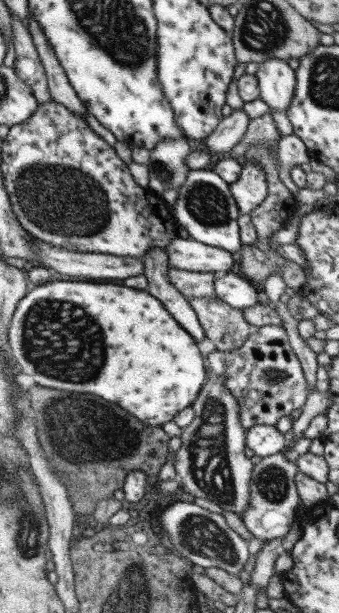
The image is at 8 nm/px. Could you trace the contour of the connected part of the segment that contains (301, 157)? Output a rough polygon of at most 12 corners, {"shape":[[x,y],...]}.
{"shape":[[295,135],[277,141],[277,178],[294,195],[290,170],[308,163],[305,145]]}

